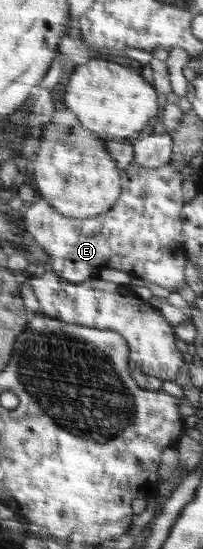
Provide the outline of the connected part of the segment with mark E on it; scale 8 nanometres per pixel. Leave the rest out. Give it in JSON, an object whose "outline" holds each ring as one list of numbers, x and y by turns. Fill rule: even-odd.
{"outline":[[134,161,121,171,123,193,113,210,85,219,77,219,57,212,49,201,35,199,24,213,25,228,50,257,53,272,71,283,95,282,103,269,119,269,131,278,141,278,157,283,172,292,178,292,185,285,185,245,180,213,186,205,182,194,183,177,169,164,151,170,143,170]]}

